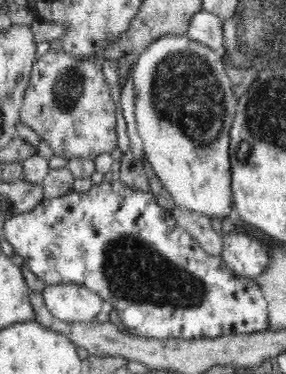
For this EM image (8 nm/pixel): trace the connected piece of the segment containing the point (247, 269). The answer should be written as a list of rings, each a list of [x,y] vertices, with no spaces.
[[[230,232],[222,236],[224,246],[221,256],[228,269],[241,276],[241,279],[258,280],[258,276],[268,268],[270,260],[262,244],[242,232]]]

